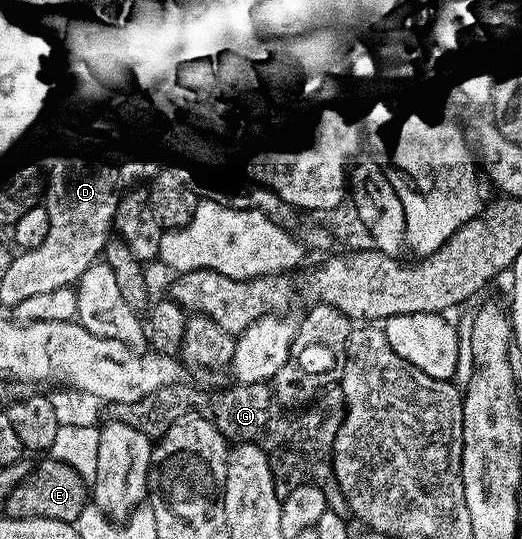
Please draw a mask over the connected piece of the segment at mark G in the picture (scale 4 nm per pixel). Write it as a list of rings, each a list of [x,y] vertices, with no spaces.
[[[267,382],[246,385],[239,384],[235,388],[224,394],[223,397],[216,395],[212,399],[201,397],[197,402],[192,401],[193,414],[210,421],[219,433],[225,437],[225,440],[232,443],[254,445],[263,451],[268,457],[272,477],[275,479],[275,494],[281,500],[284,500],[286,495],[290,495],[290,491],[294,491],[295,487],[306,485],[318,486],[325,495],[330,495],[330,499],[332,499],[332,504],[328,506],[328,509],[347,518],[351,509],[345,501],[345,496],[342,495],[336,479],[328,479],[330,471],[333,469],[333,465],[328,465],[328,458],[333,457],[334,439],[337,438],[341,423],[344,422],[343,392],[338,389],[325,392],[321,398],[321,401],[323,400],[322,403],[317,402],[315,405],[301,410],[297,414],[297,417],[299,416],[298,420],[295,421],[292,418],[295,416],[289,415],[276,403],[275,392]]]

